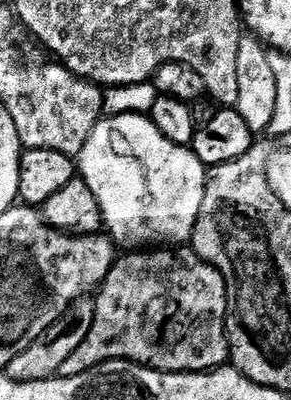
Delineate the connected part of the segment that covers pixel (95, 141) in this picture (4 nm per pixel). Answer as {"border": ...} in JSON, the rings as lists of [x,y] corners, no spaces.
{"border":[[[118,113],[115,117],[99,119],[88,135],[86,142],[77,155],[86,155],[83,149],[90,149],[92,165],[76,167],[82,181],[85,182],[90,197],[93,198],[100,213],[114,213],[116,217],[140,217],[140,227],[128,227],[128,231],[112,231],[104,227],[115,242],[126,247],[150,247],[153,241],[174,241],[182,232],[189,230],[192,218],[202,205],[202,191],[206,188],[207,166],[194,154],[193,148],[170,142],[158,130],[151,118],[142,113]]]}

